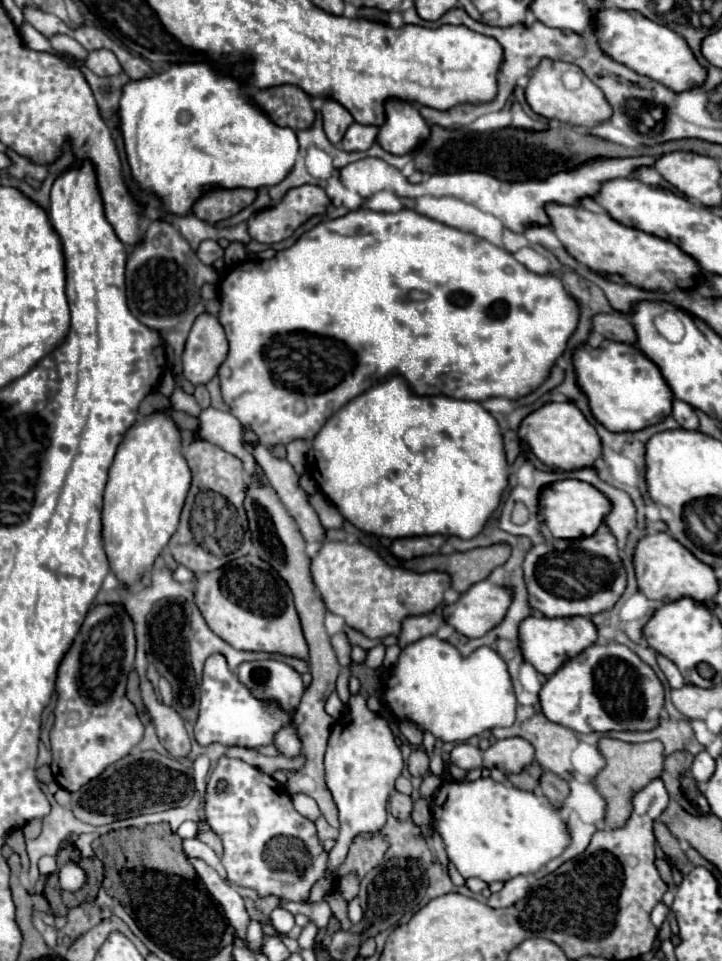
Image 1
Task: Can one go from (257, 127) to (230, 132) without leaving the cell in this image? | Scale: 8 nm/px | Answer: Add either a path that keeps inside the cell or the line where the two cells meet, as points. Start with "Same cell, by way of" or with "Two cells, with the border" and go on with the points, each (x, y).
Same cell, by way of (244, 132)

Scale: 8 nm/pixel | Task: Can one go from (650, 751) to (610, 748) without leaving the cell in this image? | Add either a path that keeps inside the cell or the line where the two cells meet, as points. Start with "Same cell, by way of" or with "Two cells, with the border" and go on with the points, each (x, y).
Same cell, by way of (631, 761)

